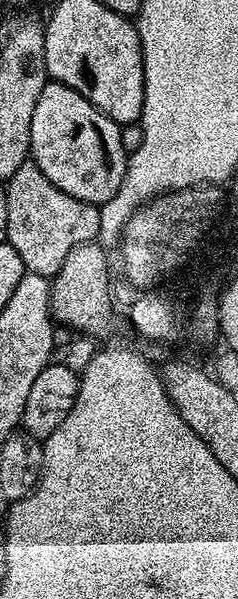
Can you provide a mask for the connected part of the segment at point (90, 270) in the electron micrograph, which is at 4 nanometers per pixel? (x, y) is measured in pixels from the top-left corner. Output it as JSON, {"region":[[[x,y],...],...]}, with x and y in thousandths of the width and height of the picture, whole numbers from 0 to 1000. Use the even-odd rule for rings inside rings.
{"region":[[[395,402],[307,416],[286,432],[269,432],[269,446],[252,446],[252,452],[218,464],[210,484],[210,521],[223,534],[248,544],[282,543],[286,548],[315,549],[315,558],[391,566],[412,566],[424,556],[454,554],[479,536],[479,496],[462,491],[462,436],[441,421],[450,422],[450,417]]]}

